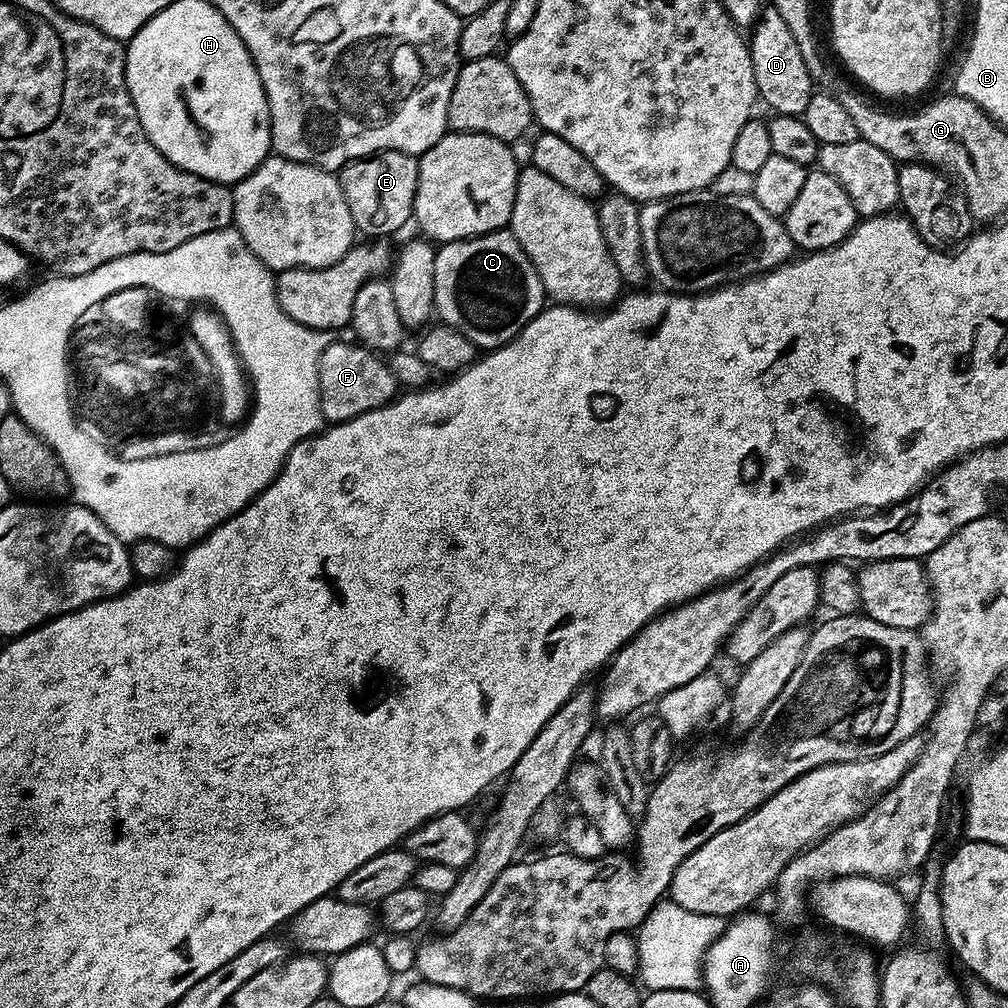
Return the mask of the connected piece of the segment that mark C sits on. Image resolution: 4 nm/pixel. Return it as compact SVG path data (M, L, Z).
M510 230L487 232L484 236L472 236L468 240L449 240L441 243L436 248L436 261L434 262L434 302L436 303L435 315L443 323L447 324L449 328L457 328L462 334L466 334L466 338L470 338L470 342L474 342L477 349L480 350L500 348L506 342L510 342L546 307L546 297L542 282L538 278L538 274L534 270L530 258L522 250L518 238L514 238L514 234Z

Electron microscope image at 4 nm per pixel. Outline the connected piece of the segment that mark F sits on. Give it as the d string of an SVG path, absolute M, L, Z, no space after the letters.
M337 339L330 346L326 346L326 350L322 350L322 358L318 362L318 390L320 391L320 409L322 410L325 421L331 422L332 424L340 424L344 420L354 418L358 414L366 414L370 410L380 408L384 404L390 403L398 392L398 381L396 381L394 374L388 369L387 363L385 363L385 361L381 359L379 355L377 355L377 353L373 352L372 349L364 347L364 345L359 342L351 343L352 344L347 344L346 341Z

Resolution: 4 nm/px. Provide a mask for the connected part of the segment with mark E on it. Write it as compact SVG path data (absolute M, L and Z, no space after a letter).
M378 152L375 156L363 156L339 169L338 179L357 233L364 235L365 232L368 238L388 238L384 236L398 231L407 220L413 219L412 207L418 186L417 157L405 152Z

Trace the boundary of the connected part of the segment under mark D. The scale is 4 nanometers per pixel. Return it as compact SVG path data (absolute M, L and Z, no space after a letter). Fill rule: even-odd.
M770 6L761 8L755 24L750 29L750 47L754 62L754 82L756 94L773 109L773 113L786 116L803 117L806 102L810 102L814 91L813 73L808 71L802 58L802 50L798 50L798 42L794 42L794 34L786 26L782 14Z

